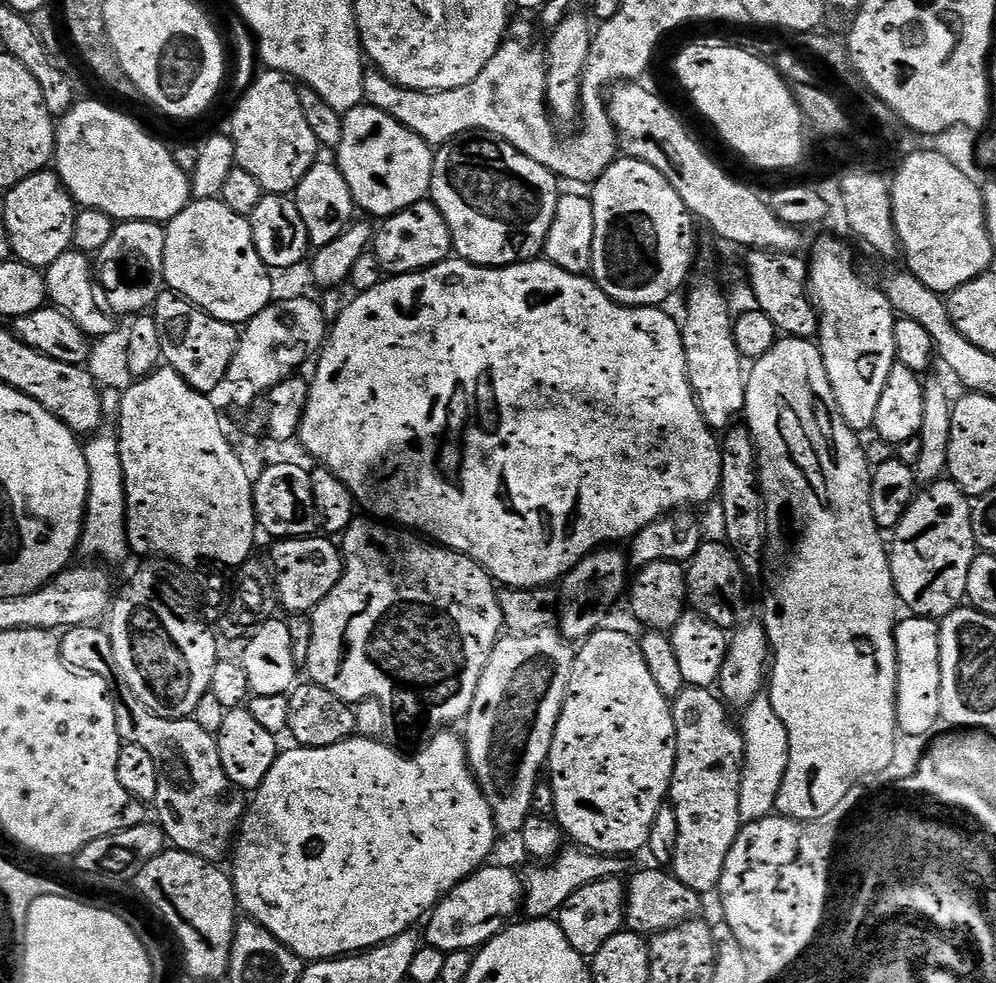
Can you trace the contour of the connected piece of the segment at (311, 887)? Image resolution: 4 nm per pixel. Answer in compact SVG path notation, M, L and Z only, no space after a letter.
M455 731L437 732L423 745L417 756L407 760L400 752L387 748L387 743L356 736L322 749L300 747L289 753L277 755L274 766L266 774L262 786L255 789L247 805L243 821L238 829L238 843L234 848L236 861L230 867L232 885L236 887L236 903L249 917L299 956L301 961L335 960L351 956L387 944L398 934L409 931L423 921L432 909L447 896L451 888L457 888L467 876L472 876L489 863L488 855L496 844L498 833L490 806L482 794L480 784L468 765L468 749Z

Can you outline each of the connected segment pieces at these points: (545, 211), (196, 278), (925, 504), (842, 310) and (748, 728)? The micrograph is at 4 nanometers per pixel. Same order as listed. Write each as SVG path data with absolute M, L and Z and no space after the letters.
M465 134L439 145L432 162L432 190L430 199L442 210L446 226L450 226L452 250L459 259L479 268L505 268L511 264L525 264L543 253L550 222L562 195L561 181L546 166L522 154L501 136Z
M193 199L176 217L167 221L164 237L166 238L165 285L203 312L208 312L227 324L243 326L249 320L253 320L267 304L273 303L274 280L270 275L270 269L259 257L258 250L254 246L249 217L234 214L234 210L230 210L230 206L226 206L223 200Z
M941 478L917 495L891 533L892 581L899 603L903 607L905 604L911 615L948 618L965 603L966 574L970 574L970 562L978 554L972 505L973 501L958 485Z
M832 236L822 237L813 246L808 275L820 317L818 347L838 410L853 432L864 434L875 425L878 398L882 398L886 378L890 378L890 370L898 363L898 313L893 310L883 287L867 284L852 261L851 250Z
M761 694L743 709L744 769L740 772L740 797L738 810L744 824L753 824L776 812L776 795L782 790L782 778L790 758L790 738L782 718L774 714L774 706L767 695Z

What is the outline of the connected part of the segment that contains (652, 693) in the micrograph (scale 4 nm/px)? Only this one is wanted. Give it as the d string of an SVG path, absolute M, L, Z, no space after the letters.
M601 627L599 632L589 636L579 645L576 653L576 661L570 674L570 682L566 690L566 698L562 706L562 714L558 720L558 726L554 730L554 742L550 746L547 775L550 777L552 793L554 794L555 823L564 829L564 835L573 845L587 851L595 852L609 858L628 858L631 852L647 849L650 830L654 826L654 818L658 818L658 810L665 807L672 787L672 775L674 774L674 762L676 761L676 731L674 730L674 718L672 717L672 705L670 700L663 696L658 685L654 682L650 669L643 658L641 641L635 636L627 636L616 628Z

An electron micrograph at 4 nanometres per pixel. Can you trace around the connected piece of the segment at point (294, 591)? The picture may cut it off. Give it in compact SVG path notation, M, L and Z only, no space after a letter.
M323 535L303 536L297 540L276 540L272 548L272 560L270 559L270 568L274 573L276 581L276 594L278 604L281 609L285 608L285 613L311 613L313 608L317 608L322 602L322 598L326 598L326 594L330 594L330 590L334 590L334 586L338 586L340 576L344 573L344 557L341 549L336 548Z

